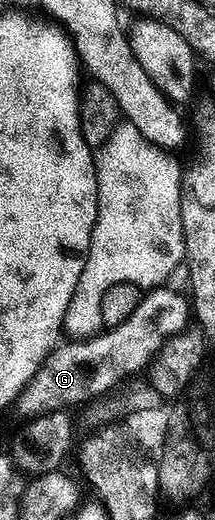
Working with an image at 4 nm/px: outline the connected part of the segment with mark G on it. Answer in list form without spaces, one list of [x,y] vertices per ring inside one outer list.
[[[171,285],[148,290],[129,321],[121,321],[121,325],[105,329],[89,339],[60,342],[17,396],[17,408],[26,417],[36,417],[48,415],[50,411],[72,409],[86,399],[105,394],[121,379],[135,374],[142,367],[144,370],[161,345],[182,330],[188,321],[189,299],[184,292],[182,295],[174,291]]]

